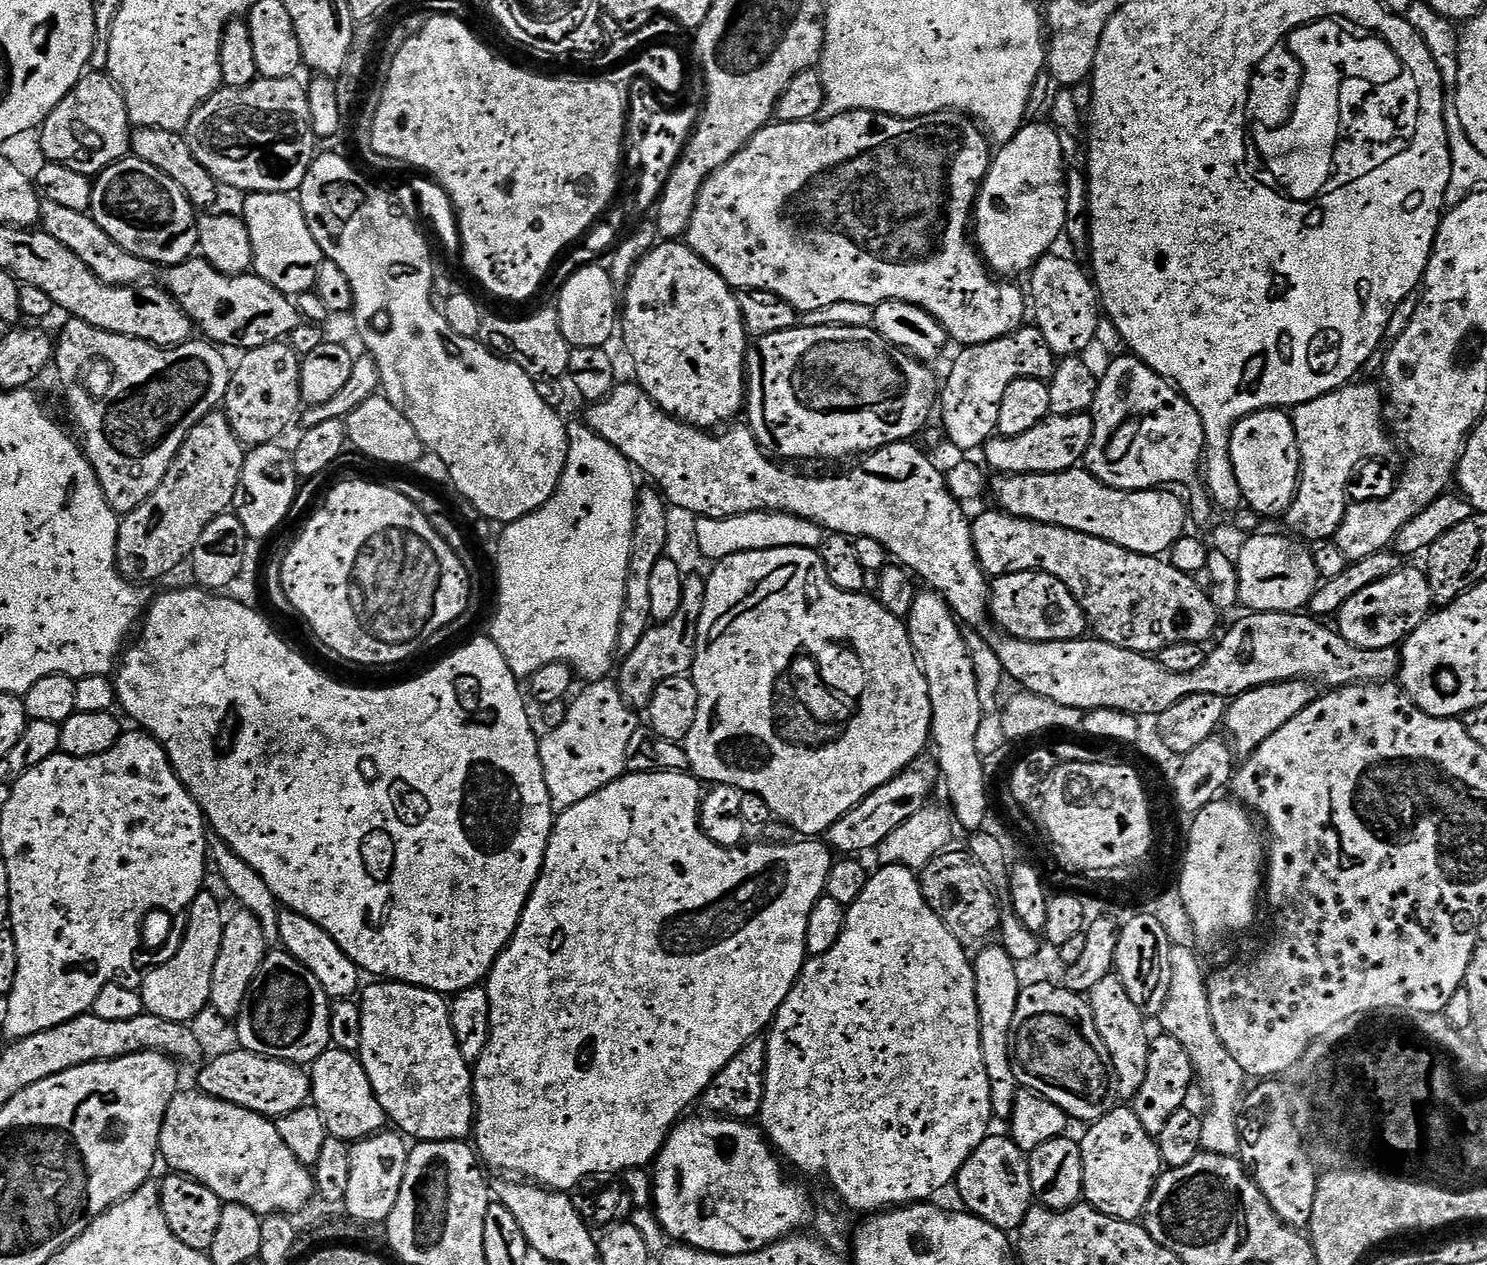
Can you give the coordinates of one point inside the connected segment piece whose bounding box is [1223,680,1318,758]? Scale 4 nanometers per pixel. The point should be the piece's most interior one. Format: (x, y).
(1250, 718)

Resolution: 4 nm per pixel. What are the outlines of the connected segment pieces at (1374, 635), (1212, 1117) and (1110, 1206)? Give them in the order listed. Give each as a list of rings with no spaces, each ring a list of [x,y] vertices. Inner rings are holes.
[[[1401,566],[1390,578],[1382,578],[1382,582],[1374,582],[1374,586],[1366,586],[1359,594],[1346,602],[1336,615],[1337,631],[1348,642],[1366,650],[1397,647],[1407,639],[1430,614],[1432,587],[1427,575],[1416,568]]]
[[[1178,945],[1172,949],[1170,994],[1166,994],[1166,1006],[1162,1006],[1158,1023],[1164,1027],[1161,1028],[1163,1035],[1178,1038],[1178,1042],[1182,1042],[1182,1046],[1186,1049],[1186,1054],[1190,1054],[1198,1088],[1204,1091],[1204,1096],[1208,1099],[1209,1112],[1205,1111],[1202,1116],[1203,1151],[1239,1157],[1240,1131],[1236,1125],[1236,1117],[1241,1107],[1240,1095],[1244,1092],[1246,1077],[1242,1066],[1234,1062],[1230,1050],[1222,1046],[1222,1038],[1218,1038],[1218,1030],[1214,1030],[1214,1022],[1210,1018],[1206,971],[1204,972],[1199,958],[1192,952],[1193,949],[1186,945]]]
[[[1128,1106],[1113,1107],[1100,1120],[1091,1121],[1087,1128],[1088,1133],[1078,1140],[1082,1150],[1083,1199],[1094,1210],[1115,1220],[1139,1221],[1162,1171],[1154,1137],[1146,1134],[1142,1122],[1138,1122]]]

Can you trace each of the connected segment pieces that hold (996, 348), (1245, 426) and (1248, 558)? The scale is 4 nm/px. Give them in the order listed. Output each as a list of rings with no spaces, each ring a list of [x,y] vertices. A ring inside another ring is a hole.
[[[1025,326],[1012,332],[1009,336],[1003,336],[998,338],[994,342],[986,342],[985,344],[970,344],[959,349],[960,353],[956,356],[956,361],[952,364],[952,369],[948,372],[948,381],[943,381],[942,391],[938,396],[938,420],[944,423],[944,432],[948,435],[948,440],[956,448],[961,448],[961,453],[972,454],[972,451],[983,449],[984,445],[988,443],[989,440],[993,439],[997,435],[996,427],[998,426],[998,406],[1002,406],[1002,398],[1006,395],[1006,386],[1010,386],[1010,382],[1015,380],[1020,380],[1021,378],[1034,378],[1035,380],[1043,380],[1045,382],[1052,379],[1052,371],[1056,369],[1058,363],[1057,357],[1052,355],[1050,346],[1046,346],[1046,338],[1042,338],[1039,328],[1035,326]]]
[[[1264,408],[1261,412],[1242,418],[1234,426],[1233,437],[1227,440],[1226,449],[1229,458],[1232,459],[1230,471],[1238,478],[1238,485],[1241,486],[1243,503],[1257,517],[1283,517],[1296,496],[1296,487],[1300,485],[1300,447],[1296,441],[1291,415],[1279,408]]]
[[[1252,534],[1240,548],[1240,557],[1235,557],[1236,570],[1238,576],[1238,586],[1240,587],[1241,605],[1248,608],[1249,613],[1253,612],[1300,612],[1307,609],[1312,595],[1316,593],[1318,585],[1321,583],[1320,575],[1316,569],[1316,558],[1311,551],[1307,552],[1303,548],[1303,543],[1295,539],[1287,540],[1284,536],[1256,536]]]

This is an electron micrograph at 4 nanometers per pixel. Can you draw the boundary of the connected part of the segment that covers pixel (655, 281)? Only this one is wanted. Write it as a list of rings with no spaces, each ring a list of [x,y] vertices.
[[[657,243],[640,260],[629,280],[629,288],[622,295],[622,333],[626,346],[634,354],[640,387],[675,420],[693,424],[695,428],[716,430],[745,411],[750,337],[744,329],[737,293],[687,243]]]

